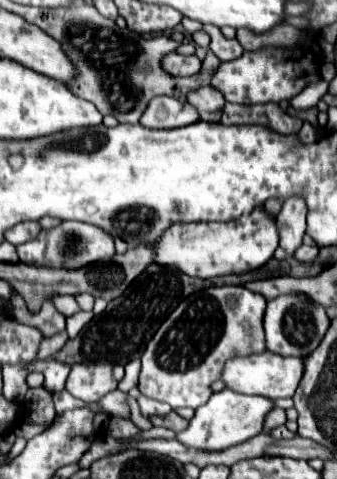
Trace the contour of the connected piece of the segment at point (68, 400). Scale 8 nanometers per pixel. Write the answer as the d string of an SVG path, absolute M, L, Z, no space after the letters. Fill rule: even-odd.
M61 392L61 406L55 406L57 410L57 416L63 414L65 410L73 410L73 408L83 408L83 406L91 406L91 408L97 408L97 404L83 404L81 400L69 396L67 392Z

